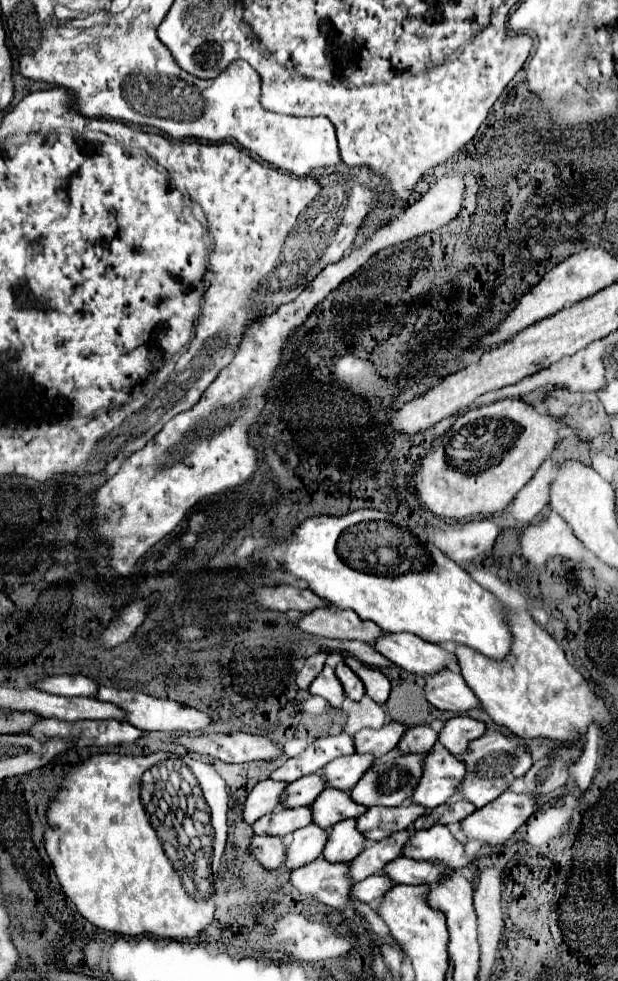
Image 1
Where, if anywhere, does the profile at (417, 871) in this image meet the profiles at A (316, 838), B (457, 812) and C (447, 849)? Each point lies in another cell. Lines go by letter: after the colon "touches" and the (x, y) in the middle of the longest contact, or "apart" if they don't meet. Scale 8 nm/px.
A: apart
B: apart
C: touches (427, 860)

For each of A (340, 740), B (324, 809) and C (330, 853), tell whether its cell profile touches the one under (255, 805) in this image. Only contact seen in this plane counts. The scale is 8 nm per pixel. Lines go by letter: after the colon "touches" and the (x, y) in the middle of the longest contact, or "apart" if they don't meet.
A: touches (278, 780)
B: apart
C: apart

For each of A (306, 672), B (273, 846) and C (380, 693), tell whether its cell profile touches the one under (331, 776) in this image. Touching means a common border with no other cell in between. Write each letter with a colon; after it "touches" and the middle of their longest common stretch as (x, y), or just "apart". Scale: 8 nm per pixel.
A: apart
B: apart
C: apart

